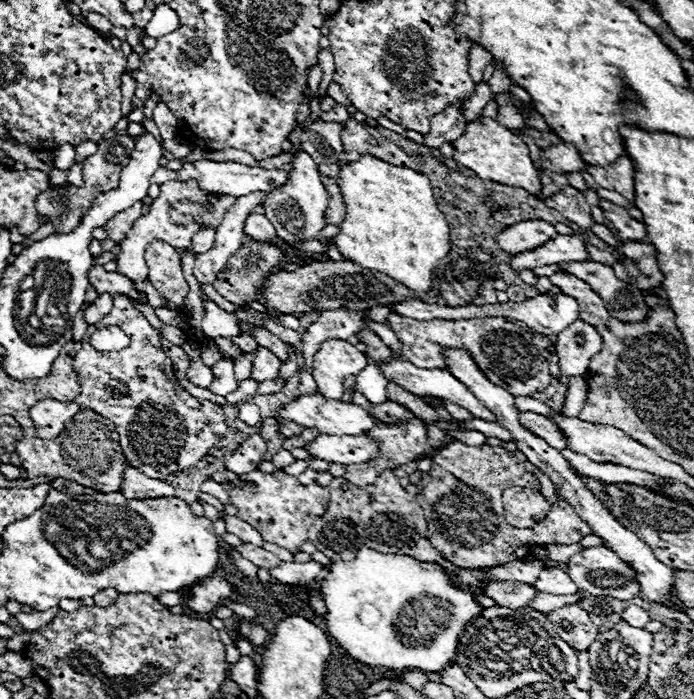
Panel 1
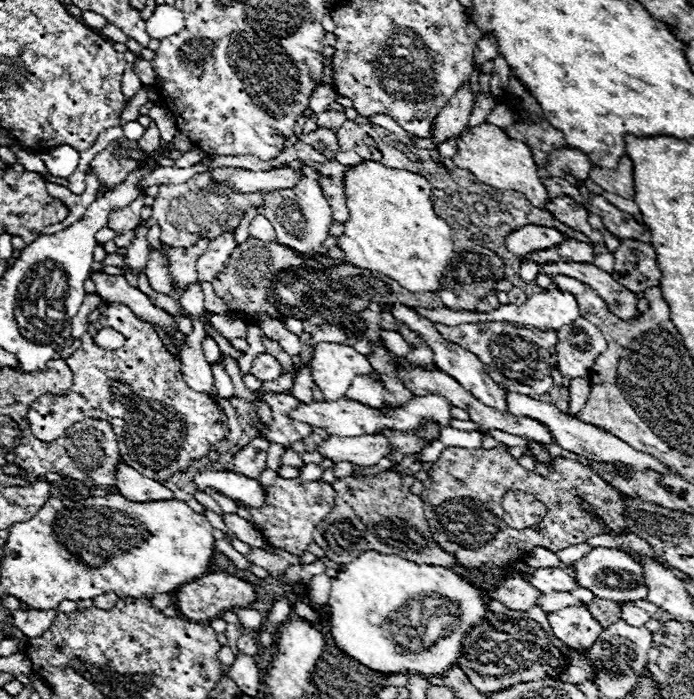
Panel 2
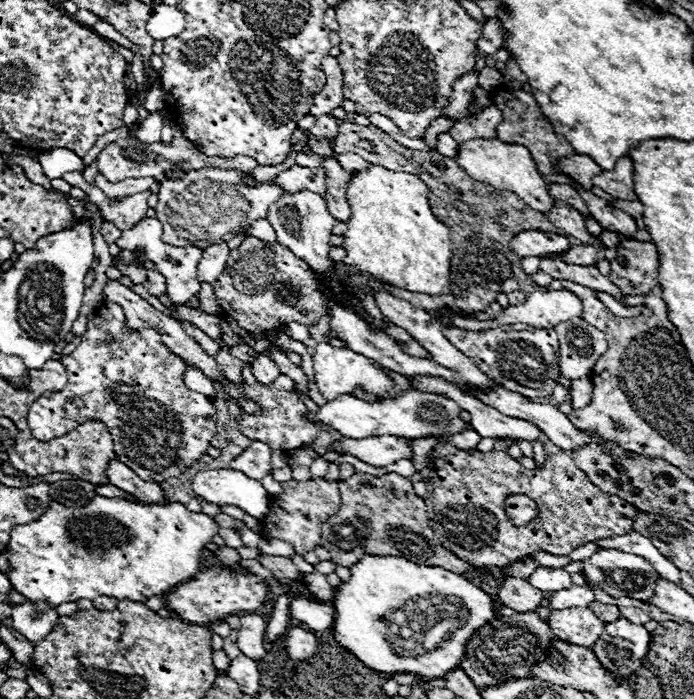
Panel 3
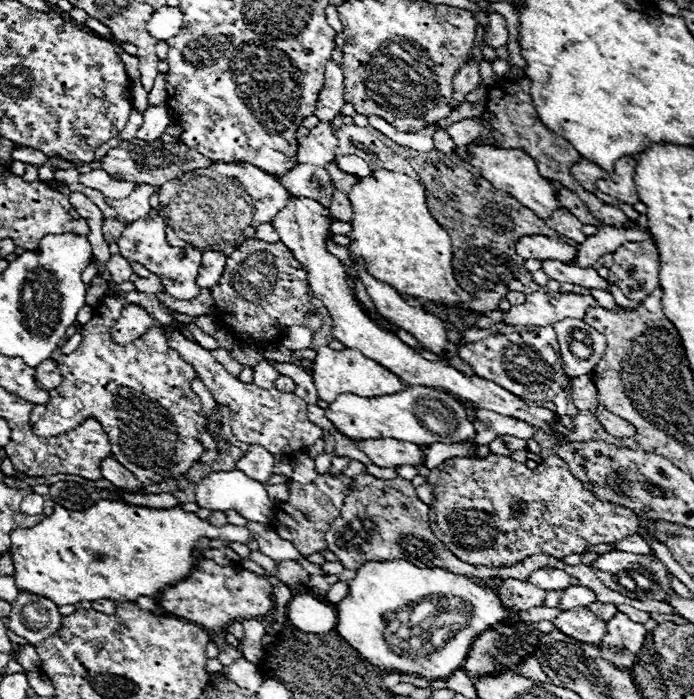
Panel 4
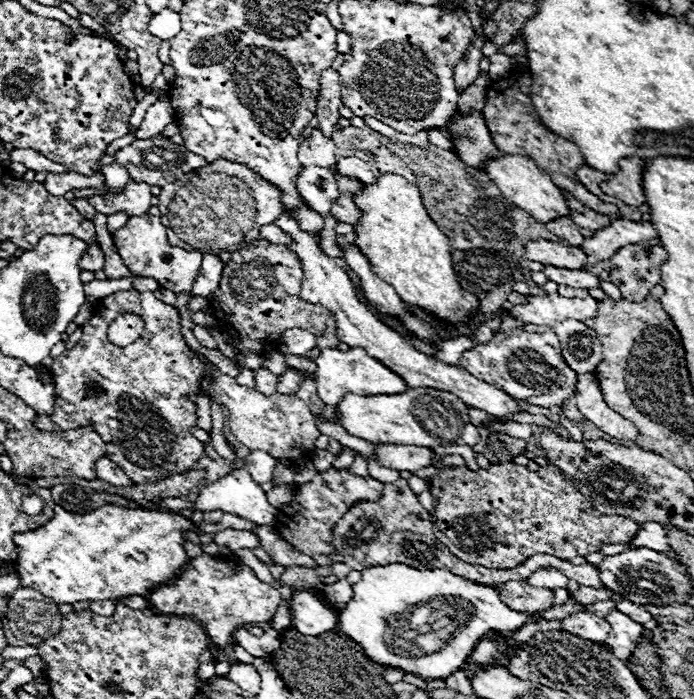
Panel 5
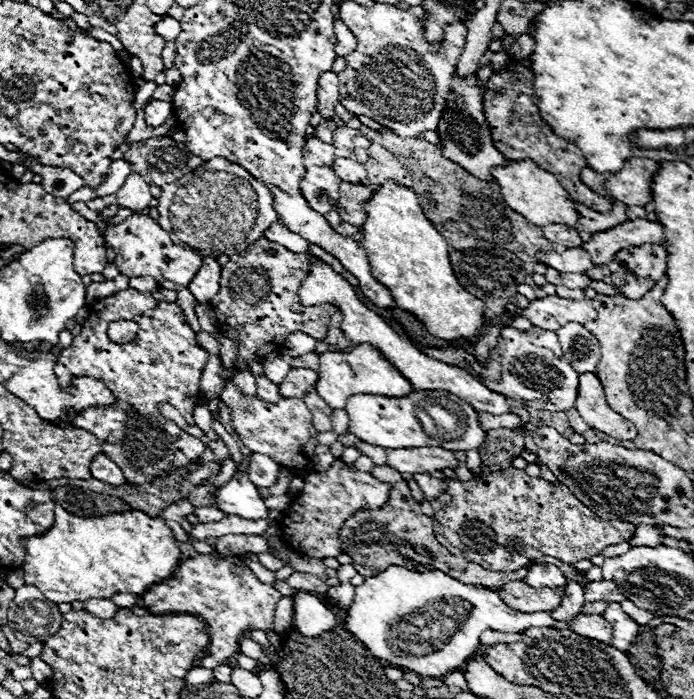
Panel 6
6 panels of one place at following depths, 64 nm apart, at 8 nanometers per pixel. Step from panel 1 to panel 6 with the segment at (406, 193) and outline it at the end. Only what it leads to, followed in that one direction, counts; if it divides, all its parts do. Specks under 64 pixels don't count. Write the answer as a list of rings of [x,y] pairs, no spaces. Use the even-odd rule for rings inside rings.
[[[386,182],[364,208],[368,218],[360,228],[364,234],[362,248],[372,266],[372,276],[392,292],[396,306],[414,314],[440,340],[458,344],[478,338],[484,328],[484,302],[466,292],[456,280],[446,250],[448,244],[422,214],[416,192]]]

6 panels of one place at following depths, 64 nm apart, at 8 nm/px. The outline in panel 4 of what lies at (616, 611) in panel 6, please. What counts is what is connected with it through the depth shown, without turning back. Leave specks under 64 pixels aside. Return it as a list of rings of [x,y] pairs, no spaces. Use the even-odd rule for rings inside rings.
[[[616,612],[616,616],[608,620],[608,632],[600,642],[602,658],[614,666],[630,670],[644,644],[644,638],[646,630],[642,624],[636,624],[622,612]]]

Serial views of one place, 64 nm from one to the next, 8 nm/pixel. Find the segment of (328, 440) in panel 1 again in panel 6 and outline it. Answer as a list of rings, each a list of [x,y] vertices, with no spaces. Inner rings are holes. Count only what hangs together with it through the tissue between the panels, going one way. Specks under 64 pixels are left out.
[[[388,448],[386,452],[388,452],[388,466],[398,472],[422,474],[422,472],[458,468],[456,456],[440,448],[402,448],[402,450]]]

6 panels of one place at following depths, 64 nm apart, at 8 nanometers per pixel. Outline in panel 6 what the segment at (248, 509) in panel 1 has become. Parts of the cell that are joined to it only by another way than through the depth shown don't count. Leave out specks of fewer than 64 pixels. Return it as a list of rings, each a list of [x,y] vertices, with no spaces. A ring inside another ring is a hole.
[[[336,460],[328,470],[314,472],[304,478],[306,486],[300,496],[294,498],[290,504],[284,522],[280,524],[280,530],[288,544],[310,558],[330,558],[344,554],[344,548],[340,544],[340,528],[358,510],[376,510],[380,508],[390,494],[392,484],[378,480],[370,472],[360,472],[354,464],[344,464],[342,460]]]

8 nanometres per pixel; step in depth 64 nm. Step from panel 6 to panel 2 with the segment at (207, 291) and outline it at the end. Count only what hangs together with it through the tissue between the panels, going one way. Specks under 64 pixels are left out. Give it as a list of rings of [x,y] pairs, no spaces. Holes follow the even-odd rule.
[[[222,234],[208,244],[208,250],[198,258],[196,272],[200,282],[212,282],[226,268],[226,262],[236,248],[232,234]]]

